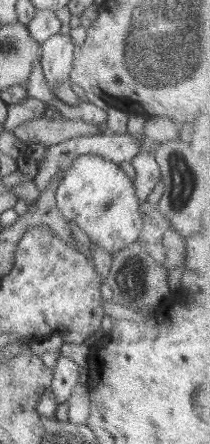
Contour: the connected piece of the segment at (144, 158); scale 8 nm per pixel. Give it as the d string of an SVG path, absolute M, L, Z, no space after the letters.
M146 150L137 153L131 160L135 168L134 187L141 204L147 202L155 184L160 181L160 168L152 151Z

